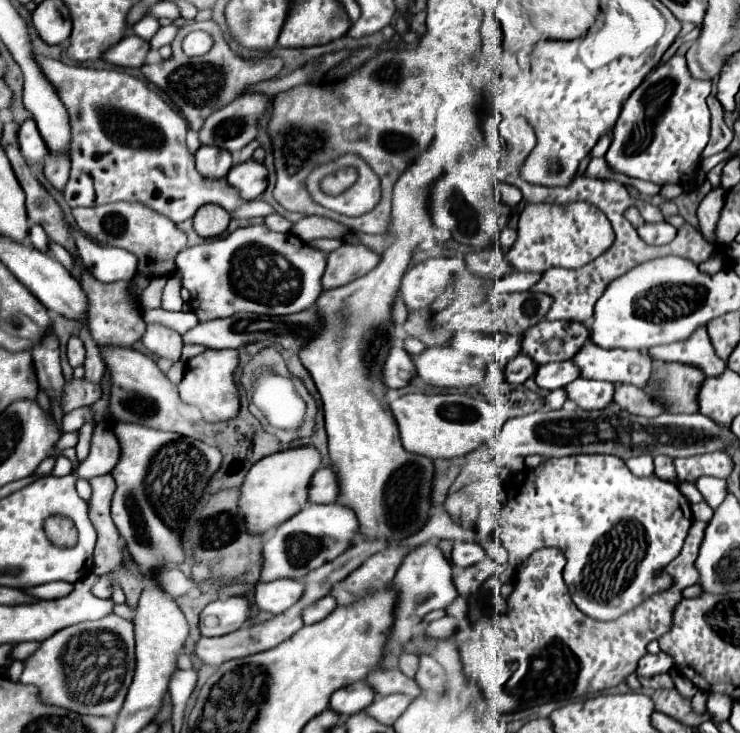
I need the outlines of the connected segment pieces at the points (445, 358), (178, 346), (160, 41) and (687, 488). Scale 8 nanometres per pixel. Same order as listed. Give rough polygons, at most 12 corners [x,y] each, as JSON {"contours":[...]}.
{"contours":[[[448,346],[414,356],[418,378],[442,388],[484,380],[486,366]],[[148,324],[144,346],[172,364],[182,362],[182,336]],[[162,26],[150,40],[150,46],[158,50],[160,46],[174,40],[178,28]],[[683,483],[679,489],[690,504],[704,500],[692,483]]]}

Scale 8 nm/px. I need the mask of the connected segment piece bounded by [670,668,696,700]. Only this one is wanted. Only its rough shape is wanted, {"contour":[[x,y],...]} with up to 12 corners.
{"contour":[[676,668],[670,672],[676,690],[684,700],[696,694],[694,684]]}

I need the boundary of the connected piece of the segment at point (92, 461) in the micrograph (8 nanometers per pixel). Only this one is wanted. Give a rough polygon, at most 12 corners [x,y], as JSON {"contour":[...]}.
{"contour":[[106,422],[96,424],[82,478],[112,472],[120,442]]}

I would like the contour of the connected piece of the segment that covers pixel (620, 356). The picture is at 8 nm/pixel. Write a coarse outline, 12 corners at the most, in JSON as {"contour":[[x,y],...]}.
{"contour":[[586,342],[572,358],[582,378],[644,386],[652,358]]}

